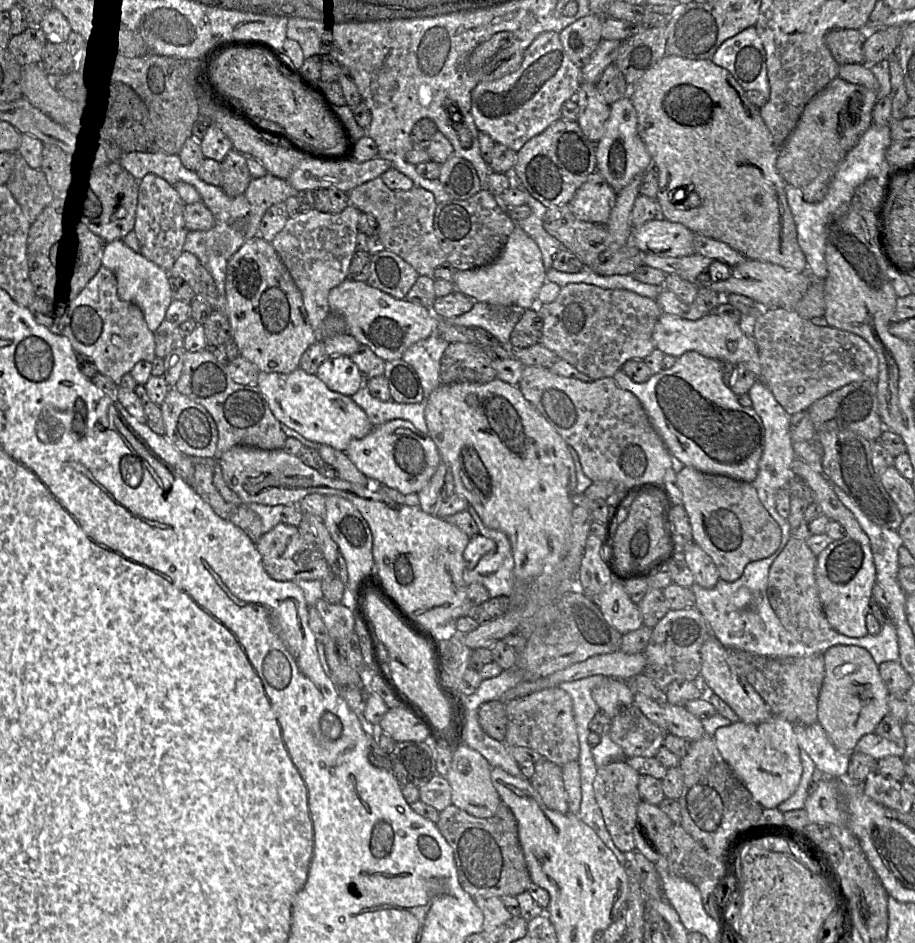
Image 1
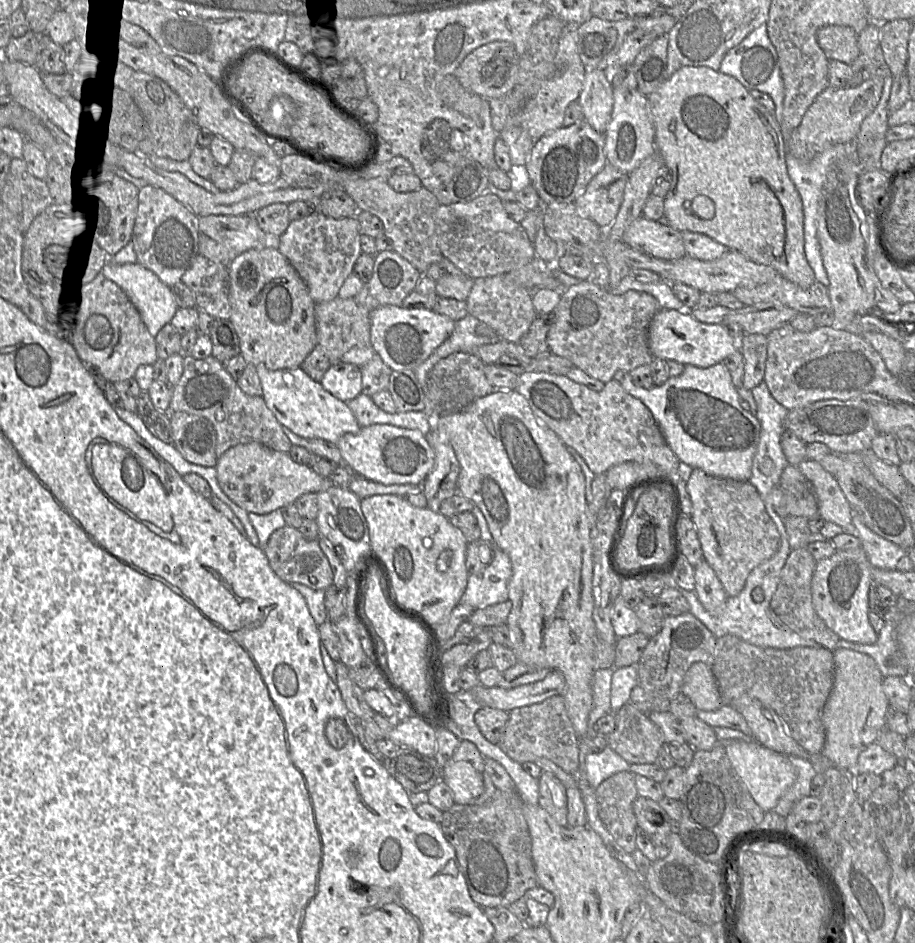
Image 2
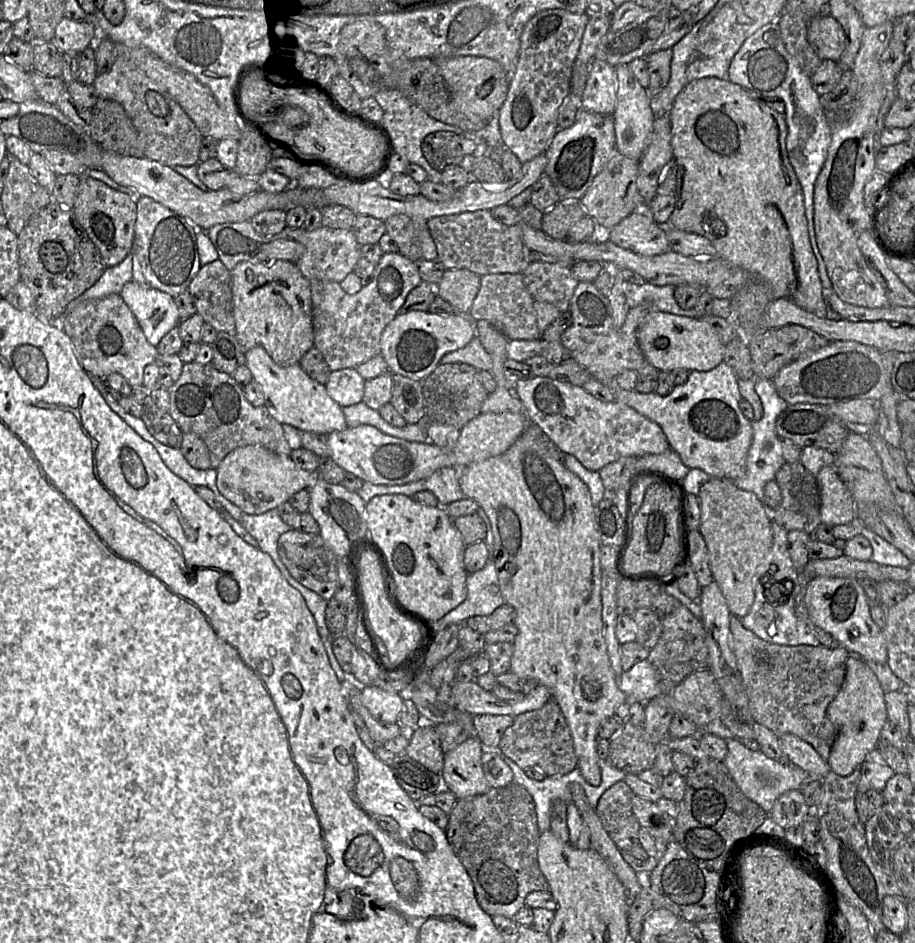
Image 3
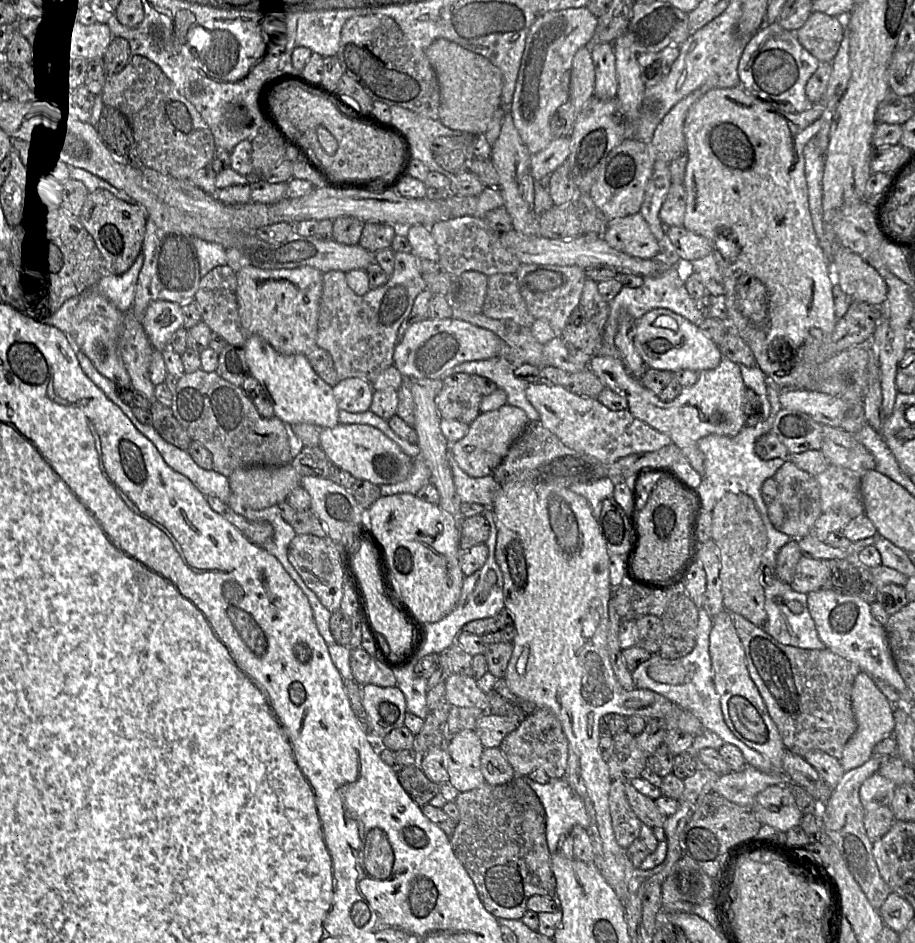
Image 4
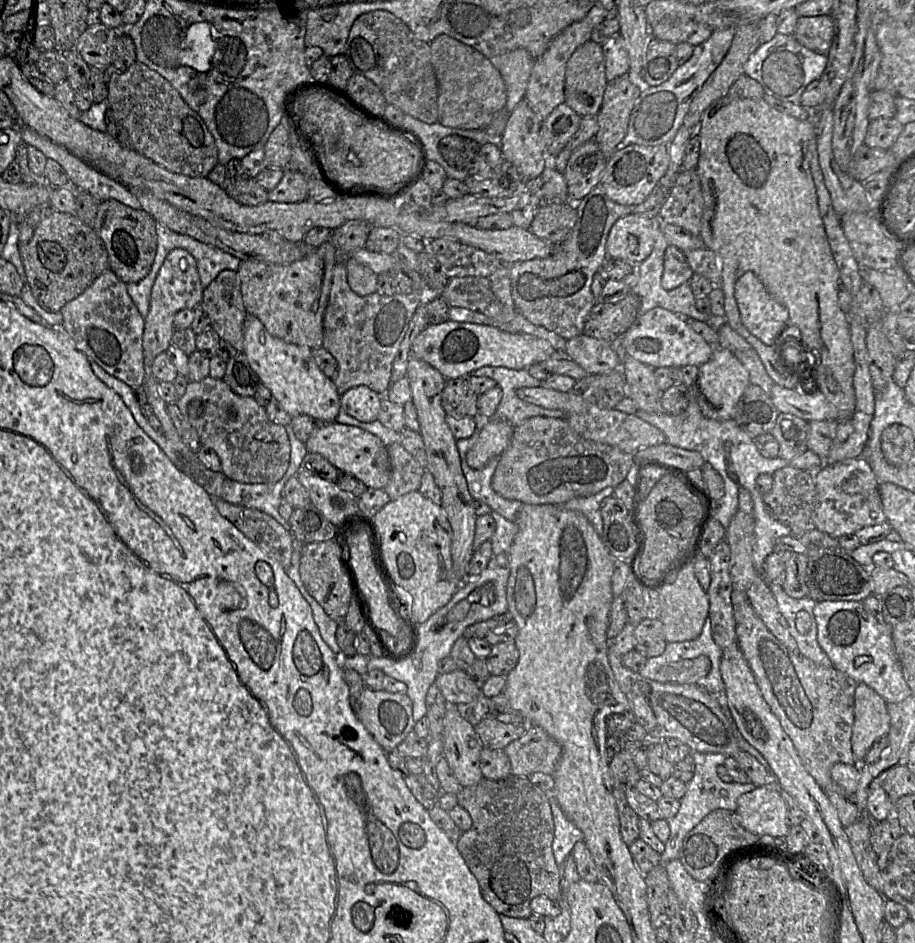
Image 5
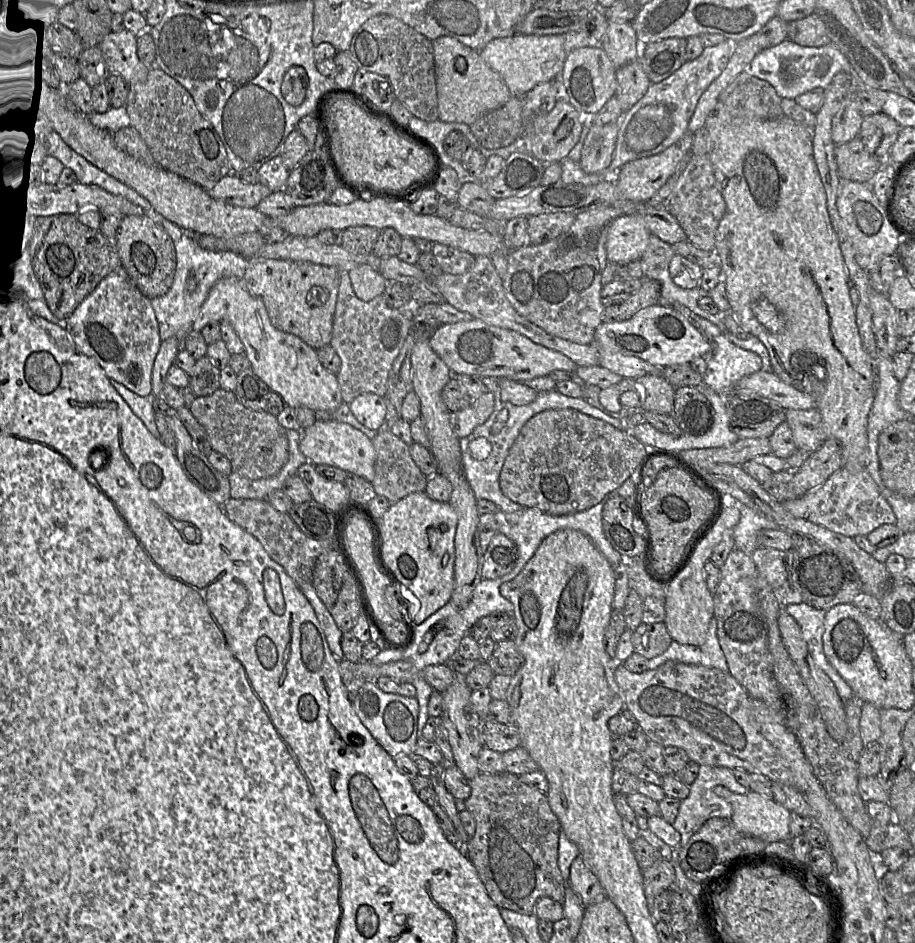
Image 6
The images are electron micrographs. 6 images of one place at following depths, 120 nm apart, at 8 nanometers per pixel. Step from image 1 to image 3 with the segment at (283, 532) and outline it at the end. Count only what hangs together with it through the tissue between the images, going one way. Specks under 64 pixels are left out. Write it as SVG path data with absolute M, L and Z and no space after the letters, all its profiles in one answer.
M290 529L280 535L277 551L288 572L301 585L318 593L327 601L334 597L338 582L338 557L320 534L310 534Z

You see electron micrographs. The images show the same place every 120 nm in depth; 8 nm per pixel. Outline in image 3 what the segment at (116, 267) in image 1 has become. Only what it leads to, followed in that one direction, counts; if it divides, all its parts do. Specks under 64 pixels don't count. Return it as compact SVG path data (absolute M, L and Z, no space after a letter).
M131 280L123 286L120 295L134 314L149 343L155 347L181 321L174 298L163 291Z

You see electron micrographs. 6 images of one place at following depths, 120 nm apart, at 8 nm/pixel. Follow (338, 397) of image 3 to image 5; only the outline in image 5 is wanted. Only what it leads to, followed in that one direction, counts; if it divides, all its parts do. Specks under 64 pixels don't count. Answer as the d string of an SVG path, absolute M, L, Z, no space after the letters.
M359 385L341 395L341 410L360 422L374 422L379 417L382 397L368 386Z

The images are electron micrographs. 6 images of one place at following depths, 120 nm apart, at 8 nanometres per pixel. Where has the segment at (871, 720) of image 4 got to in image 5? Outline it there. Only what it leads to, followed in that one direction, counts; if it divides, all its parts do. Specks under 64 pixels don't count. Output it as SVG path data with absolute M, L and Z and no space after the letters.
M858 683L855 690L855 720L851 736L851 747L857 764L863 763L873 743L887 736L890 716L887 702L872 688Z

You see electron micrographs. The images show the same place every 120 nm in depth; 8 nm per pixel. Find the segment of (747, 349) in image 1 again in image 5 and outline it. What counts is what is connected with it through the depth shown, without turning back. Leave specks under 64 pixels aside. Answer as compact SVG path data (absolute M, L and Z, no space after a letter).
M661 307L639 315L622 335L621 347L623 356L628 354L653 368L700 366L711 358L714 350L712 345L692 329L684 317Z

